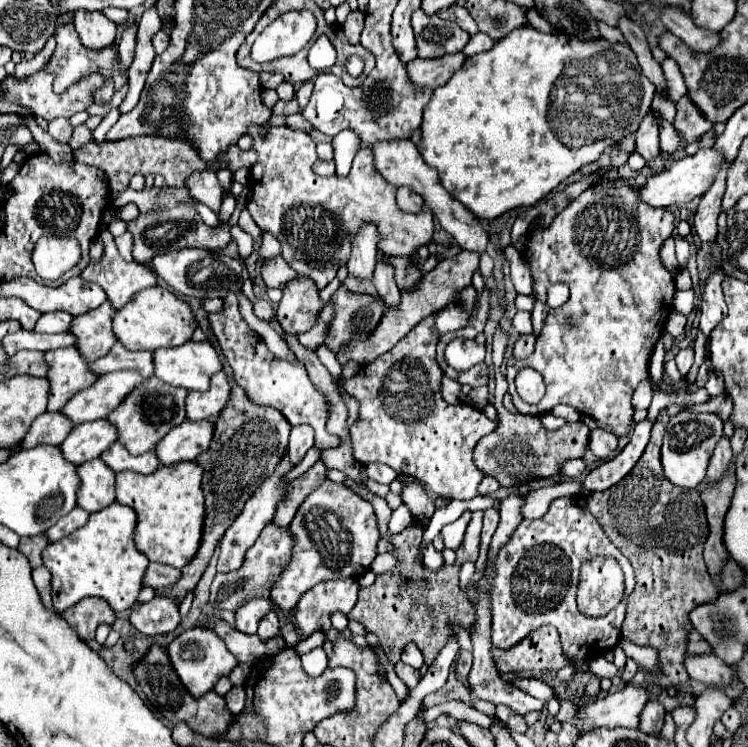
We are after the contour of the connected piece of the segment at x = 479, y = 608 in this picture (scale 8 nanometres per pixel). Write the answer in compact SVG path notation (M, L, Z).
M478 595L478 601L474 603L476 607L476 613L478 613L478 619L476 619L476 627L474 627L474 635L472 635L472 643L474 643L474 665L472 665L472 671L468 675L468 685L470 685L470 691L474 693L474 697L478 699L486 699L494 705L502 703L502 705L508 705L510 709L514 709L516 713L520 715L526 715L530 711L542 711L544 703L534 699L532 695L524 693L524 691L518 691L516 687L510 687L508 681L504 681L498 673L496 673L496 665L494 665L494 659L492 659L492 643L490 643L490 597L486 595Z

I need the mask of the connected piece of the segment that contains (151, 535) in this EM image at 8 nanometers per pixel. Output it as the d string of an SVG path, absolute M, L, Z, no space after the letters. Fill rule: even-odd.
M194 461L158 467L150 475L138 475L134 471L122 471L116 475L116 501L134 509L134 545L148 557L148 561L182 569L198 551L204 519L204 495L200 481L202 467Z

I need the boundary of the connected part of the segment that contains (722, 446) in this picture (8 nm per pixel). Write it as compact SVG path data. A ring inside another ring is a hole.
M722 435L722 439L720 439L720 443L716 443L716 449L714 449L710 463L708 463L708 479L718 481L726 473L730 459L732 459L730 441L726 435Z

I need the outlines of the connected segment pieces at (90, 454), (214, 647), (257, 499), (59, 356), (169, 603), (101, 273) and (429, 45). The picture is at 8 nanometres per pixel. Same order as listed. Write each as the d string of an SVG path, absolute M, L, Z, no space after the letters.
M98 419L94 423L82 423L74 427L62 441L60 451L68 463L78 467L90 459L100 457L100 453L106 451L116 439L116 429L106 419Z
M204 627L190 629L190 631L182 633L180 637L176 637L166 647L166 653L170 655L170 663L176 671L176 675L180 677L180 683L186 687L186 691L190 691L190 695L194 695L194 699L212 691L214 685L218 683L218 679L230 675L230 671L238 663L234 659L234 655L230 655L230 651L226 649L224 641L218 639L218 635L212 629L204 629Z
M284 455L284 459L280 461L280 465L276 467L274 475L270 475L262 487L250 497L250 501L246 503L242 515L232 523L232 527L224 533L222 541L220 541L220 555L218 555L218 573L230 573L230 571L236 571L240 565L242 565L242 559L244 559L244 553L248 551L250 545L254 545L254 541L258 539L260 531L272 521L274 513L276 513L276 505L278 501L282 499L284 495L284 489L286 489L286 483L282 483L282 477L292 469L290 461L288 461L288 455Z
M74 347L46 351L44 363L48 365L46 379L50 383L50 395L46 407L48 413L60 411L74 393L88 387L96 379L96 375L92 375L86 369L86 361Z
M154 597L148 603L136 605L130 613L130 625L144 635L164 635L178 627L180 611L174 599Z
M108 229L100 231L102 239L108 239L108 253L98 263L90 263L80 277L88 283L98 283L110 301L114 309L122 309L134 293L154 287L156 275L154 271L142 267L140 263L128 263L118 255L118 249L114 245L114 237Z
M422 9L414 11L412 15L412 29L416 37L418 57L434 59L442 55L452 55L464 49L470 35L460 29L456 23L424 23Z

